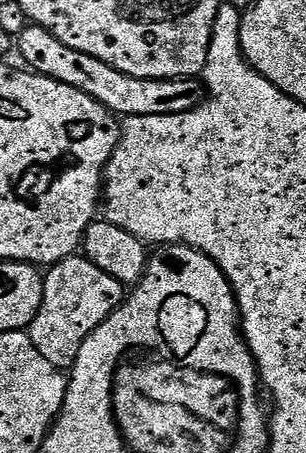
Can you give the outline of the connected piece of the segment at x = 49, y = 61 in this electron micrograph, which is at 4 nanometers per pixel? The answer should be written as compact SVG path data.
M27 24L24 32L16 39L16 54L23 58L25 65L35 74L43 74L60 84L68 84L83 90L92 100L104 104L110 113L123 119L136 116L172 116L180 112L192 112L204 101L204 86L198 78L137 78L128 76L96 56L76 52L68 44L60 44L52 32L43 26Z

